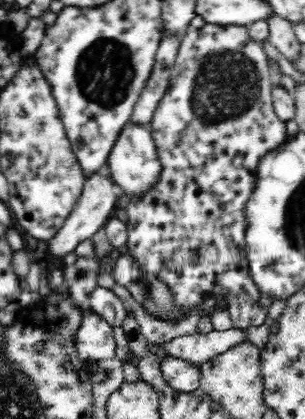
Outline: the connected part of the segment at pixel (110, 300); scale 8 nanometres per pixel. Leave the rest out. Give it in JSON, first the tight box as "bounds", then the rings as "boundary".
{"bounds":[88,285,128,326],"boundary":[[[96,285],[90,292],[88,301],[91,310],[102,316],[110,325],[122,326],[128,311],[124,308],[124,302],[112,290]]]}

